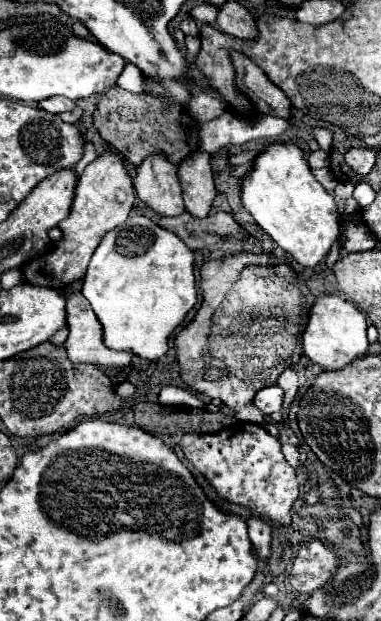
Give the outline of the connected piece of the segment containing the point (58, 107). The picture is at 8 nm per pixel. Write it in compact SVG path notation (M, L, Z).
M54 96L54 98L50 98L50 100L42 100L42 102L38 102L38 108L46 110L46 112L50 112L50 114L62 114L62 112L68 112L68 110L72 110L74 106L76 106L74 100L66 100L64 96Z

